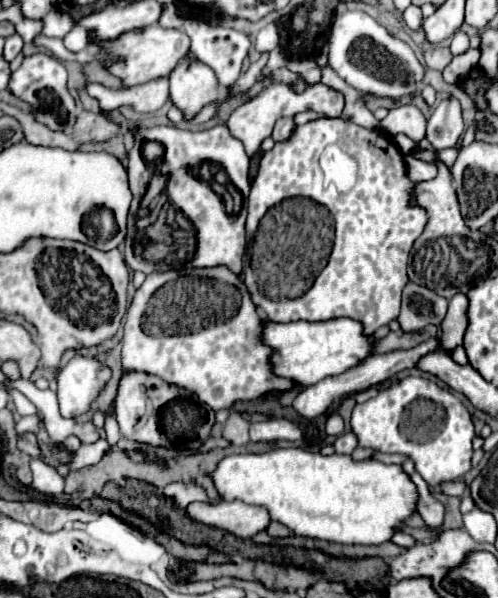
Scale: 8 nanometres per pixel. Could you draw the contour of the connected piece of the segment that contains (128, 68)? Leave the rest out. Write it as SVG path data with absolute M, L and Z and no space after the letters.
M159 24L145 26L139 32L123 32L113 40L99 40L95 38L95 32L89 32L89 42L101 48L103 62L111 62L107 66L107 72L117 76L125 88L145 84L161 76L169 76L177 62L189 52L189 36L183 30L169 30L161 28Z

